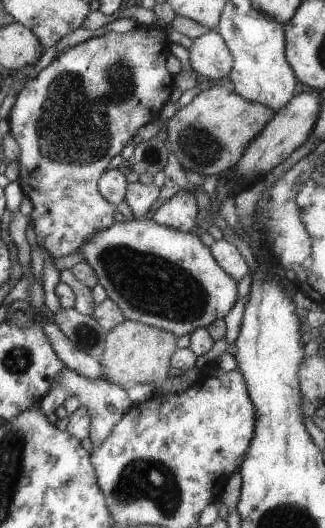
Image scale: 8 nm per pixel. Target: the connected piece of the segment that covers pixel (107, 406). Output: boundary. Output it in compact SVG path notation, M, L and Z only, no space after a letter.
M64 366L64 369L58 374L58 378L50 388L50 391L37 402L38 409L47 416L51 414L57 406L61 406L63 400L69 397L70 394L75 394L79 404L88 408L91 426L91 430L88 432L88 438L93 446L99 445L102 440L105 440L105 438L110 435L113 426L121 420L125 411L132 405L125 393L125 389L120 386L108 383L103 379L96 381L87 380L84 376Z

